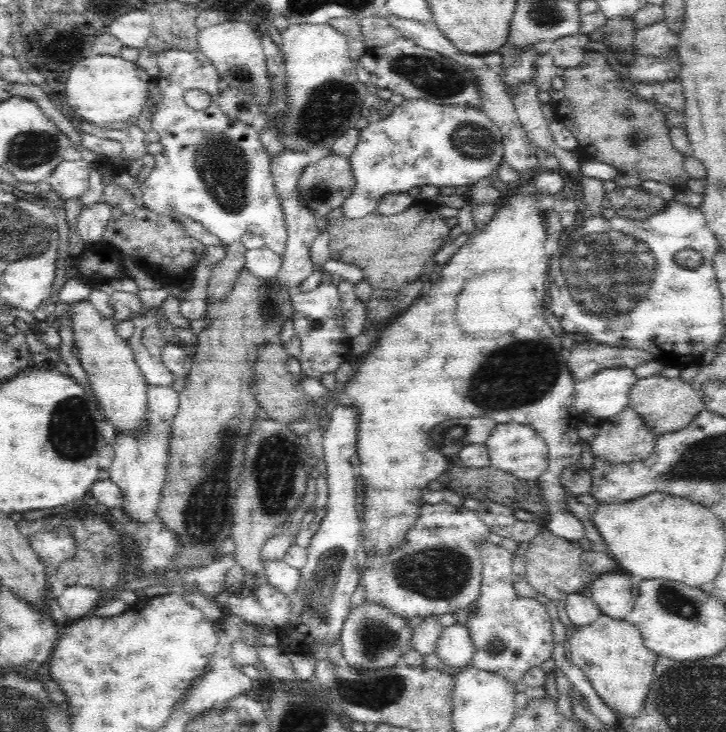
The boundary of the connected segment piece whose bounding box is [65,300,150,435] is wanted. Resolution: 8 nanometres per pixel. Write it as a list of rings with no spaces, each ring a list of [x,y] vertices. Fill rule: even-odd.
[[[88,301],[65,305],[73,314],[74,342],[78,346],[77,357],[89,378],[94,400],[98,400],[109,424],[124,435],[139,435],[149,422],[147,386],[149,385],[134,361],[128,343],[116,334],[116,321],[104,317]]]

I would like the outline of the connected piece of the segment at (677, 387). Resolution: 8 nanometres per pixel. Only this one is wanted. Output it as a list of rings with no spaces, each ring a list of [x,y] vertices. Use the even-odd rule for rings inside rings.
[[[662,375],[640,379],[632,387],[629,406],[642,417],[644,425],[656,435],[656,438],[686,428],[704,409],[702,395],[696,386],[680,381],[679,377],[668,378]]]

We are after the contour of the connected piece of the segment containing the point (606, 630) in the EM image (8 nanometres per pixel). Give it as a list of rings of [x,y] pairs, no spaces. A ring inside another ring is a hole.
[[[601,615],[586,626],[574,626],[570,636],[570,660],[588,677],[598,696],[624,716],[636,716],[646,700],[659,656],[643,641],[639,628],[627,619]]]

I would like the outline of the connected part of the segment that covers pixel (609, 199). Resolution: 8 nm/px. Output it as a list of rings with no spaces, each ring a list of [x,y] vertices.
[[[616,188],[602,198],[602,209],[614,208],[618,216],[642,221],[653,217],[661,211],[669,201],[644,190],[636,188]]]

